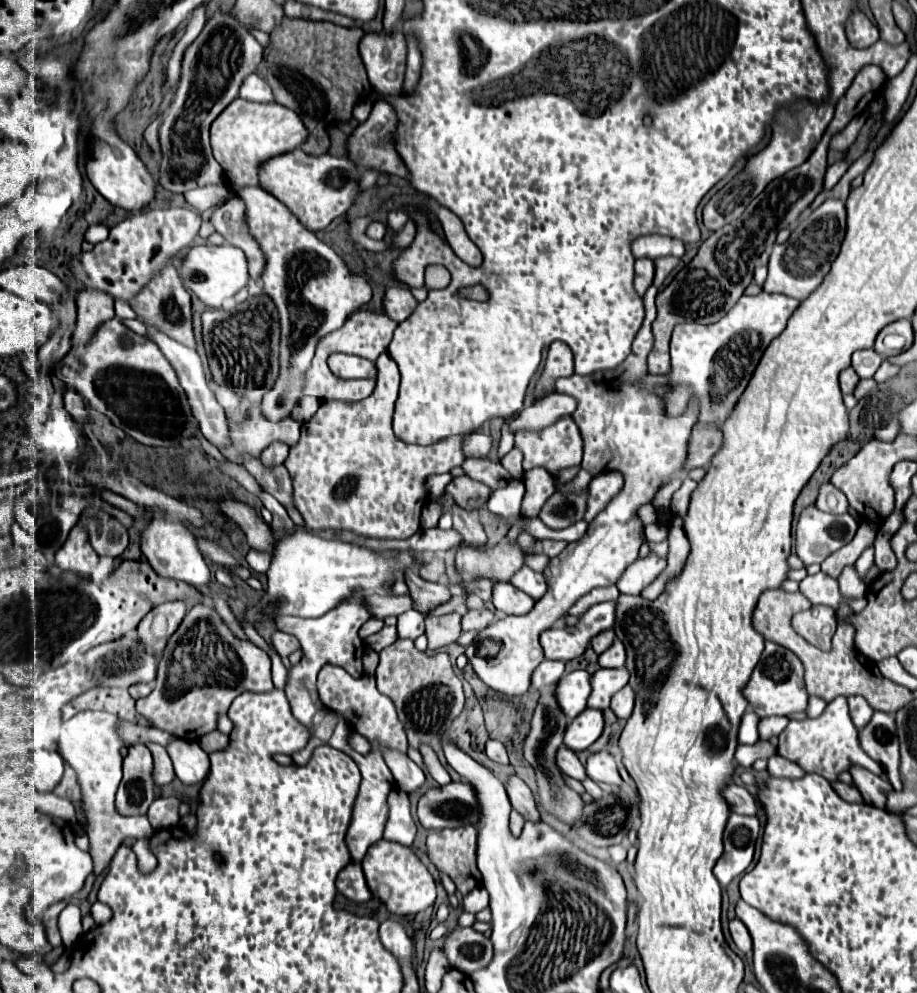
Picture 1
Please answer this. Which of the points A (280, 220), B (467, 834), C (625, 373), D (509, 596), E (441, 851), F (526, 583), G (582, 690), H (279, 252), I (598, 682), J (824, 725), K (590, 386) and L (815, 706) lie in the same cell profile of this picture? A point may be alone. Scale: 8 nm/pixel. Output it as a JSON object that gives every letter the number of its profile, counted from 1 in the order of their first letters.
{"A":1,"B":2,"C":3,"D":4,"E":2,"F":5,"G":6,"H":1,"I":7,"J":8,"K":3,"L":9}

